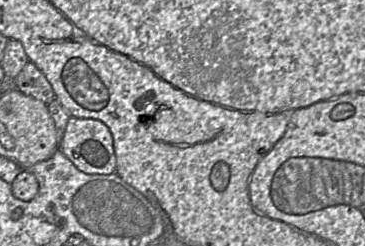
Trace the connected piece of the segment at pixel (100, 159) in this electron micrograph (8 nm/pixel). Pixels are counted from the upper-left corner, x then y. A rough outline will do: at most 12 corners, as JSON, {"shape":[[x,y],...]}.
{"shape":[[71,116],[60,150],[84,173],[116,170],[100,120]]}

